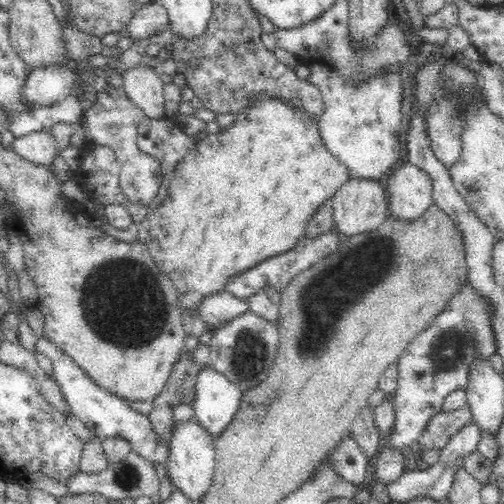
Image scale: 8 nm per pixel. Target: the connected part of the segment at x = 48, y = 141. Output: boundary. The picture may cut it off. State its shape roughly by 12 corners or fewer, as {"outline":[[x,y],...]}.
{"outline":[[50,130],[13,140],[12,149],[34,164],[51,165],[58,154]]}

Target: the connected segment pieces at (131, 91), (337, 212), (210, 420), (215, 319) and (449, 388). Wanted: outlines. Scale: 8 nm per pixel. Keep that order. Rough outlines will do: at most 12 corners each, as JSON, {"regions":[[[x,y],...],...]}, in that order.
{"regions":[[[150,65],[123,72],[123,89],[145,114],[166,118],[165,84]],[[352,177],[331,201],[334,228],[373,235],[388,217],[379,181]],[[212,367],[196,374],[194,416],[217,437],[243,391]],[[224,290],[204,297],[195,314],[213,329],[246,311]],[[466,282],[397,360],[395,420],[406,452],[470,362],[490,358],[490,303]]]}

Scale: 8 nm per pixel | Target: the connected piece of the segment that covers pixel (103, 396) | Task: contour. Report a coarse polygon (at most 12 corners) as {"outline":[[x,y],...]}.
{"outline":[[46,337],[69,414],[102,440],[123,438],[132,451],[166,464],[148,416],[98,386]]}

